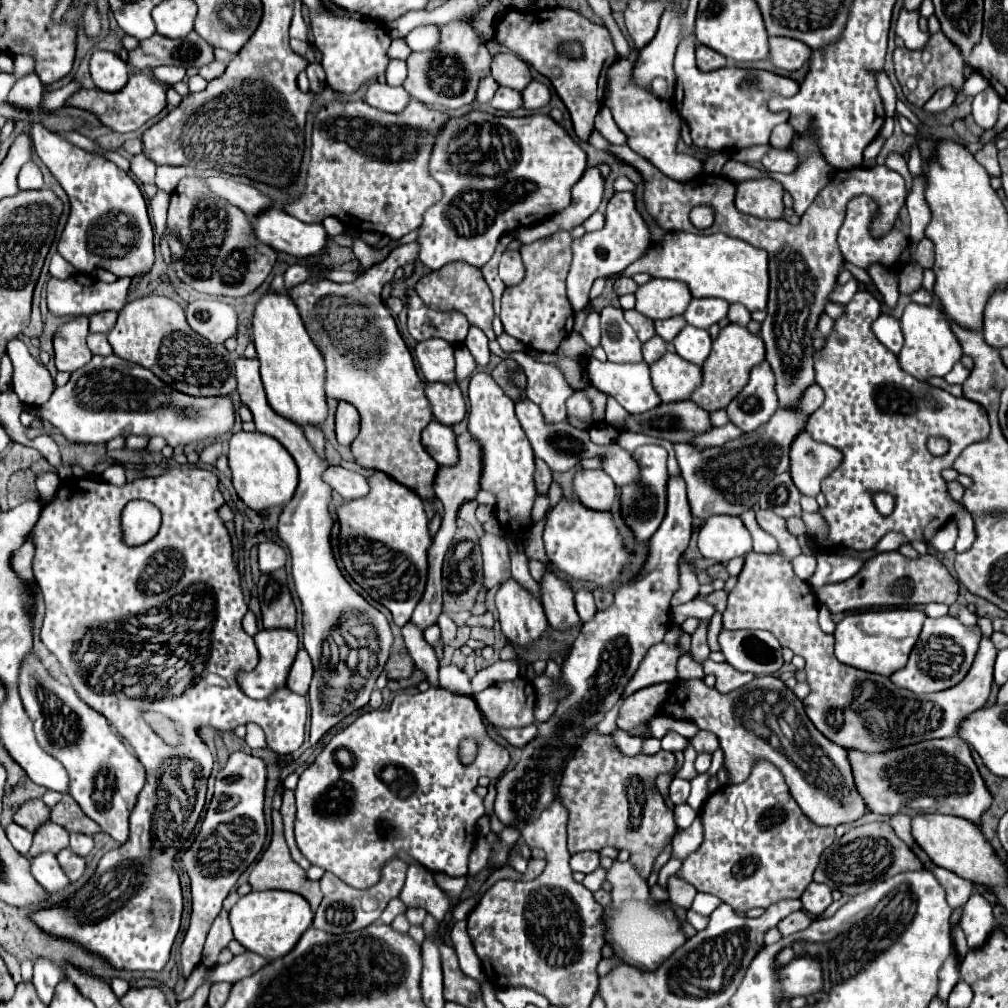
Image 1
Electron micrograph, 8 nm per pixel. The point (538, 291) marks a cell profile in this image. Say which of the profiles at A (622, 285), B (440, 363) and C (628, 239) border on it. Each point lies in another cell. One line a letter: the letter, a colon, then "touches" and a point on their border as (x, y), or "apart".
A: apart
B: apart
C: touches (567, 275)

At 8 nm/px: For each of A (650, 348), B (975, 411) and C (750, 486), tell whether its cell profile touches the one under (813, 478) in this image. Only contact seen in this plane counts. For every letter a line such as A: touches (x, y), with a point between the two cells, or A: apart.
A: apart
B: touches (831, 446)
C: touches (790, 450)

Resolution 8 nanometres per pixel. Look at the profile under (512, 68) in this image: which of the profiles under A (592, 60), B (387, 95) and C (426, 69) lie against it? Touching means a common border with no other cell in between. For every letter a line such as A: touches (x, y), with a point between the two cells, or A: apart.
A: touches (518, 56)
B: apart
C: touches (490, 64)

